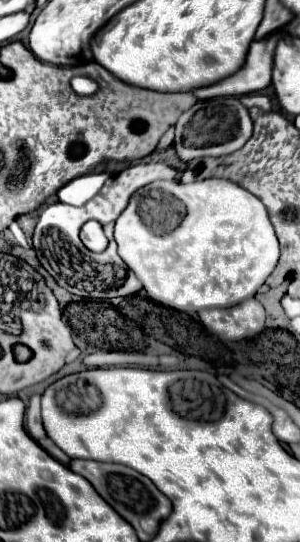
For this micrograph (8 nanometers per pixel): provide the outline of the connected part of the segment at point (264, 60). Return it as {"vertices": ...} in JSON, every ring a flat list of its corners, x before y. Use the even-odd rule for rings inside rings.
{"vertices":[[265,37,261,41,253,41,247,61,243,69,235,75,227,77,221,83,209,85,205,89,193,91,199,99,215,99,215,97,237,97,265,89,271,83,271,69,273,69,273,51,277,45,277,37]]}

